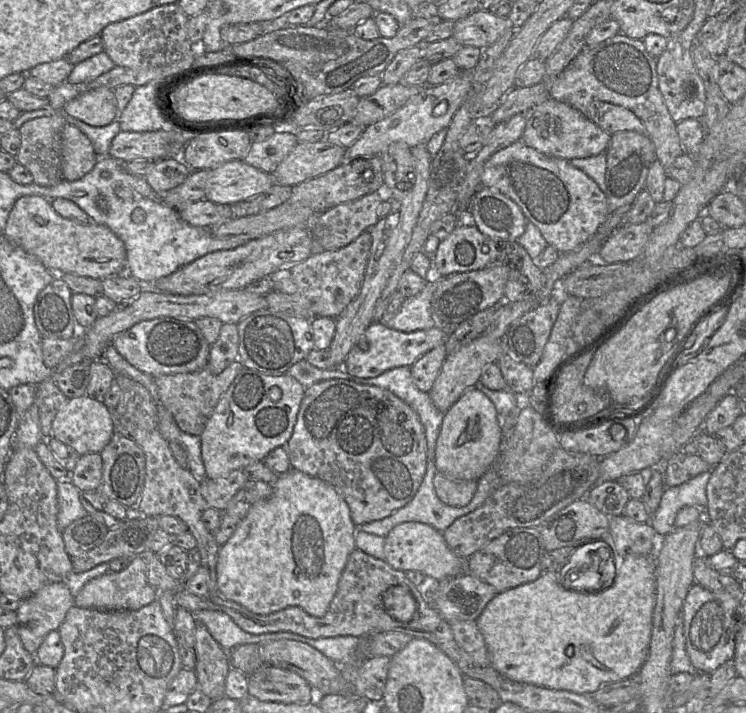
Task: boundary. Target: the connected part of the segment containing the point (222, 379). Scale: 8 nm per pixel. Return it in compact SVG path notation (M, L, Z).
M237 357L219 374L212 374L205 367L190 373L154 377L154 380L158 388L160 401L173 416L178 428L186 434L200 436L220 397L243 368L244 366Z

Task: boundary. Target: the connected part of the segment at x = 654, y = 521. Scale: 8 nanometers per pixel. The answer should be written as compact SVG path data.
M711 470L675 487L666 487L659 506L650 517L650 524L658 534L658 542L674 528L677 513L684 507L696 507L705 511L708 505L706 488L711 477Z

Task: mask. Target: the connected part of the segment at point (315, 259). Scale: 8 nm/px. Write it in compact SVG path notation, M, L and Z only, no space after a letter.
M366 230L343 248L313 253L305 261L282 268L269 275L273 282L272 291L303 296L310 301L316 317L335 319L360 291L370 254L371 242L371 234Z

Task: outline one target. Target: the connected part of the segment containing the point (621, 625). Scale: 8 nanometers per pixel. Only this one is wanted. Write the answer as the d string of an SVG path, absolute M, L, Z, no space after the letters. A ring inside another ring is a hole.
M628 555L624 557L620 569L615 570L613 582L609 582L603 592L597 594L584 594L565 589L558 580L557 573L541 574L533 582L498 593L484 608L475 620L486 643L490 665L509 680L541 686L553 690L565 690L577 694L592 694L600 686L618 682L635 676L647 656L652 634L652 617L656 601L655 565L652 556Z

